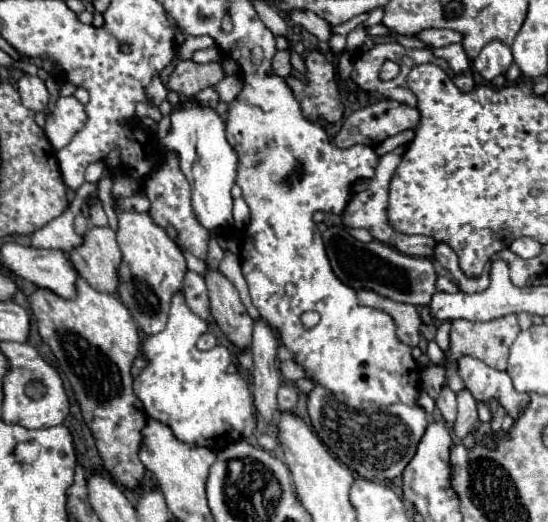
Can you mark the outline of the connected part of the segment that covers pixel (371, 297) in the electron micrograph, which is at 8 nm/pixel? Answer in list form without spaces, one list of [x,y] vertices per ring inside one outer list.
[[[371,289],[357,291],[357,297],[359,297],[361,305],[369,305],[369,307],[389,313],[397,325],[397,335],[401,337],[401,341],[405,341],[411,347],[417,347],[419,335],[421,335],[419,333],[421,317],[419,317],[419,311],[415,305],[407,305],[407,303],[393,301],[389,297],[381,297],[379,293],[375,293]]]

